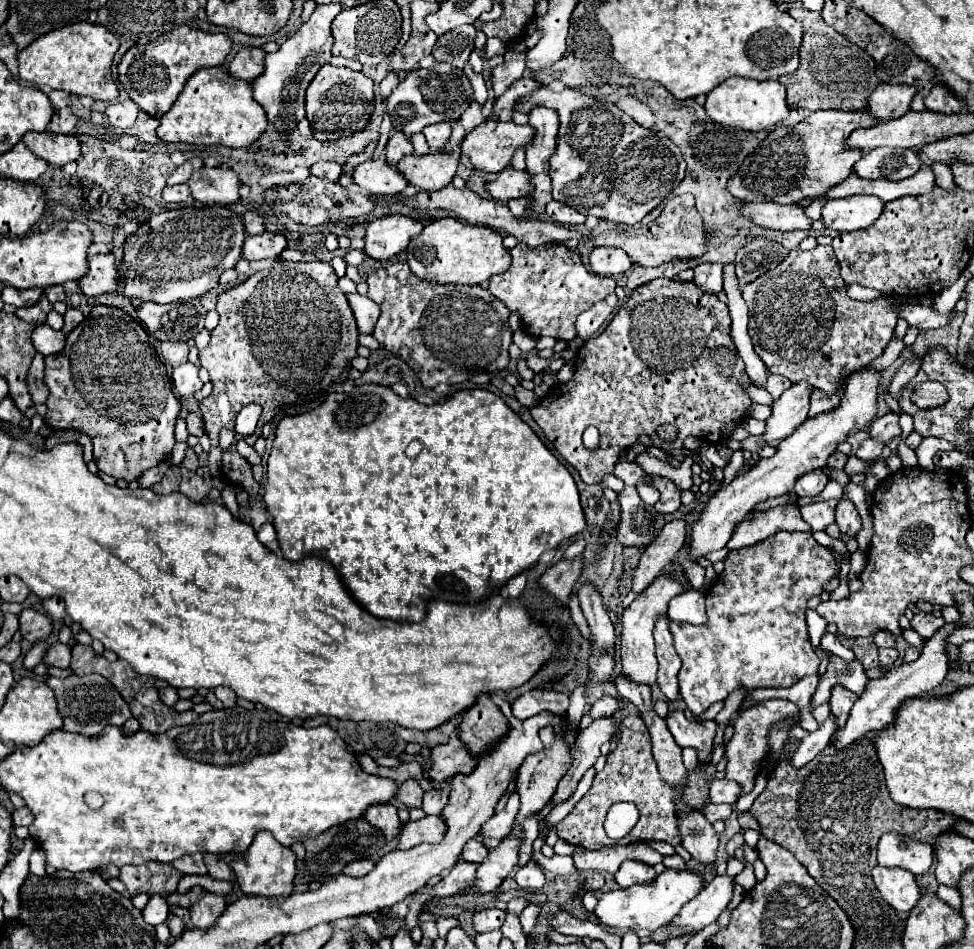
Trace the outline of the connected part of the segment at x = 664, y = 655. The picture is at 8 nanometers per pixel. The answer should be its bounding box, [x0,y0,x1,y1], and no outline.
[655,617,681,699]

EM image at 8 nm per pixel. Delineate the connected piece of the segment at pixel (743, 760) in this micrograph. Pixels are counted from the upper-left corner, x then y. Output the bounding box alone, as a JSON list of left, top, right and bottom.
[725,699,797,795]

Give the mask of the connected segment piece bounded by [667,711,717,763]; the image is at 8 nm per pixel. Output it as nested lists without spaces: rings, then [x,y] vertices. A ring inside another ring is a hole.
[[[673,711],[667,715],[667,725],[675,741],[685,749],[693,747],[697,749],[697,757],[701,763],[711,761],[711,749],[713,749],[713,739],[715,739],[715,721],[703,721],[695,723],[689,721],[683,711]]]

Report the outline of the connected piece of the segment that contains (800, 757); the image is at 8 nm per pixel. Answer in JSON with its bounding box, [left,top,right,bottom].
[791,717,835,767]

